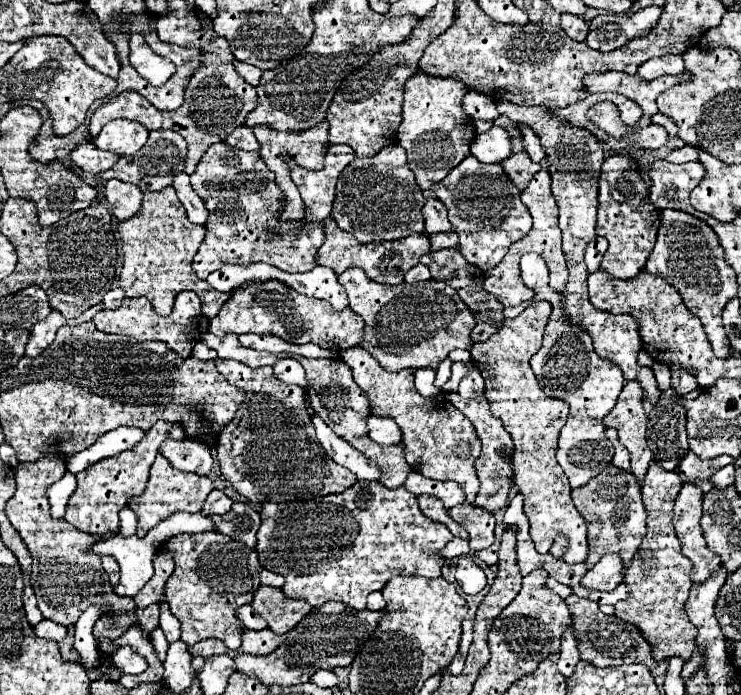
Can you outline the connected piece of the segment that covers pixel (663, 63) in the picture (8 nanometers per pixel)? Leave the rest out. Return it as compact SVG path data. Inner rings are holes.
M671 54L671 56L659 56L659 58L651 58L647 60L641 68L639 68L639 76L643 80L655 80L659 76L675 76L675 74L681 74L685 72L685 66L683 66L683 56L677 56L677 54Z

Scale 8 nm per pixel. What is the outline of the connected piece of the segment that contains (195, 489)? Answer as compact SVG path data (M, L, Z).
M157 454L157 460L151 466L151 476L147 482L145 492L131 500L131 504L127 504L139 518L139 528L137 534L145 536L155 524L159 524L161 520L165 520L167 516L175 514L175 512L201 512L205 498L209 496L209 492L213 490L213 480L207 476L199 476L199 474L191 474L191 472L181 472L175 470L167 458L163 458L161 454Z

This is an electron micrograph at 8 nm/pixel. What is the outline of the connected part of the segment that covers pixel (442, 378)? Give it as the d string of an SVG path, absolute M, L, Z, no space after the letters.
M445 358L441 364L439 364L439 368L437 368L437 378L435 378L435 386L437 388L441 388L445 382L447 382L447 378L451 376L451 360L449 358Z

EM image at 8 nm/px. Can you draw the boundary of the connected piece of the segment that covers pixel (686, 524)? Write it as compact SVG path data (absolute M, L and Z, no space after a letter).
M683 484L677 500L675 500L675 516L673 516L673 526L677 532L679 542L683 544L683 554L693 562L691 570L691 580L693 584L705 582L713 572L719 570L719 556L713 554L705 540L703 540L703 530L701 530L701 488L693 484Z

